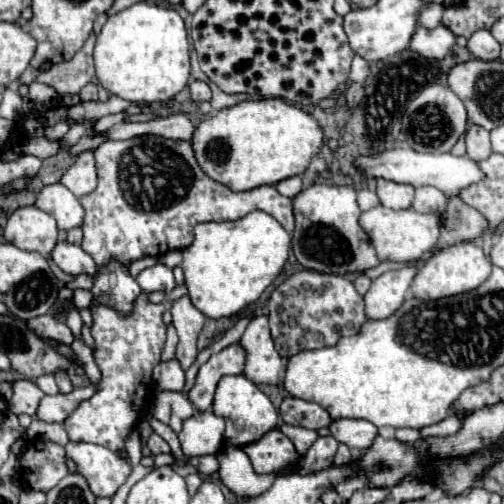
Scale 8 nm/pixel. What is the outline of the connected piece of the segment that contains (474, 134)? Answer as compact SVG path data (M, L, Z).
M470 124L466 130L466 148L468 148L468 156L476 162L488 158L492 154L488 130L484 130L482 126Z

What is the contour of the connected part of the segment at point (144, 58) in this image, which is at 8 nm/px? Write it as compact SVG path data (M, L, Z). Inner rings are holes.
M136 2L104 24L94 48L96 76L102 88L128 102L168 102L190 78L190 44L182 16L174 8Z

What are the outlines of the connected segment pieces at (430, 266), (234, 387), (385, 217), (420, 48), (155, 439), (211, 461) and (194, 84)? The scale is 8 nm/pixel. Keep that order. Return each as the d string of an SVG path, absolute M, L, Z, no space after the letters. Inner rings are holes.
M462 242L462 244L450 246L448 250L436 252L422 268L418 268L414 282L412 282L412 294L416 298L424 298L424 300L456 296L456 294L470 292L470 290L478 288L482 282L488 280L490 272L492 272L492 262L482 252L482 248L474 246L472 242Z
M242 374L220 380L220 386L216 388L216 394L214 394L214 414L226 420L224 436L232 446L244 446L244 444L256 442L270 430L274 430L278 424L278 412L272 406L270 398L264 392L260 392L258 386Z
M374 206L360 216L360 226L368 234L372 246L378 252L380 260L390 260L390 262L408 262L408 260L418 260L424 252L428 252L440 234L440 220L432 214L420 214L412 208L408 210L388 210L384 206Z
M418 24L410 40L410 48L424 58L444 58L454 46L454 40L456 36L446 26L436 26L428 30L422 24Z
M152 432L152 436L148 438L146 444L148 444L148 448L152 450L153 455L162 454L162 452L168 454L168 452L170 452L170 446L168 446L167 442L162 440L156 432Z
M198 456L198 458L190 458L188 464L196 466L196 470L198 470L200 474L204 474L204 476L208 476L208 474L212 474L212 472L218 470L218 462L216 462L214 456Z
M192 80L190 82L190 96L192 96L192 102L194 104L200 104L200 102L206 102L210 100L210 86L206 82L200 82L200 80Z

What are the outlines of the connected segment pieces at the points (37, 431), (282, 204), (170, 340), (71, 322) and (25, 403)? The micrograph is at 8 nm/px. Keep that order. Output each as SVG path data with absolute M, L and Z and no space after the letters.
M36 420L28 428L28 438L34 438L34 436L52 440L52 442L56 442L60 446L66 446L68 444L68 434L66 434L64 424L48 424L48 422Z
M134 136L128 140L106 140L96 150L96 168L98 168L98 186L90 194L80 198L80 204L86 210L84 216L84 240L82 248L94 258L98 266L110 264L110 260L130 266L134 260L154 256L160 258L170 250L184 250L194 242L194 226L200 222L222 222L238 220L252 210L262 210L274 216L288 232L294 230L292 200L278 194L274 186L258 186L246 192L234 192L228 186L212 180L198 164L194 150L188 142L168 140L162 136Z
M169 325L167 328L166 342L164 346L164 352L162 352L162 362L168 362L174 358L174 350L176 350L179 342L179 337L173 325Z
M70 308L66 316L68 316L66 324L68 324L68 328L72 330L72 334L74 334L76 338L82 338L82 326L84 326L84 322L82 322L82 318L80 318L80 314L78 314L78 308Z
M16 380L13 382L13 396L9 401L8 410L14 414L28 414L36 418L36 410L44 392L30 380Z

